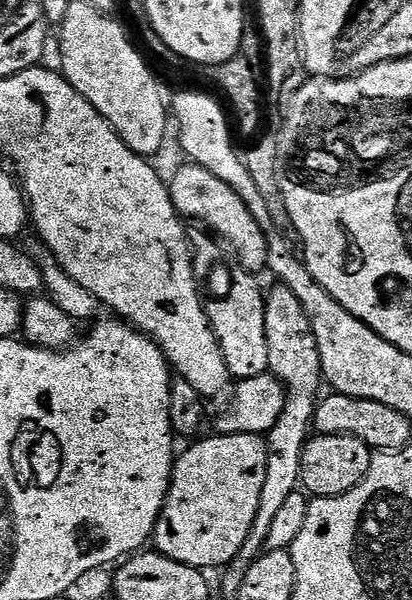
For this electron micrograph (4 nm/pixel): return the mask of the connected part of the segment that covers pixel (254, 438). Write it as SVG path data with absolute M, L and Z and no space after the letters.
M215 433L213 437L203 437L187 445L190 447L179 458L177 455L170 471L170 487L164 508L152 539L153 545L158 545L155 546L157 553L203 572L210 572L213 566L229 566L240 548L244 548L244 540L248 540L248 532L256 520L256 508L260 508L260 492L264 488L266 471L266 443L259 435Z

